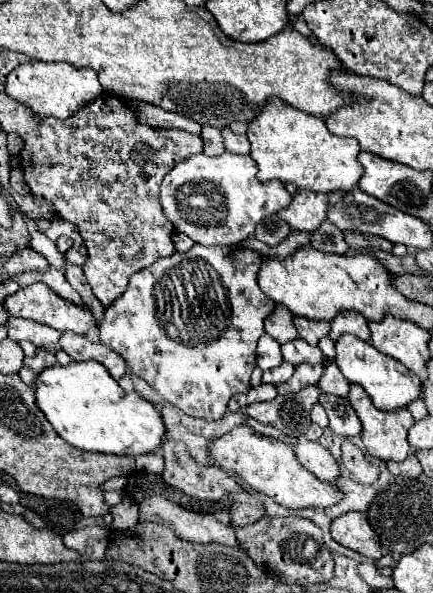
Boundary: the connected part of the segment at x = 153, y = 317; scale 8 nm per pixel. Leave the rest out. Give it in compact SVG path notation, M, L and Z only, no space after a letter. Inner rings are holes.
M193 245L187 253L175 251L171 257L155 261L151 267L133 273L127 291L107 307L99 327L101 343L123 355L131 373L145 379L165 401L183 413L219 421L227 413L229 399L249 391L249 379L257 367L257 341L265 333L265 321L275 311L275 301L257 283L263 261L259 251L221 245Z

